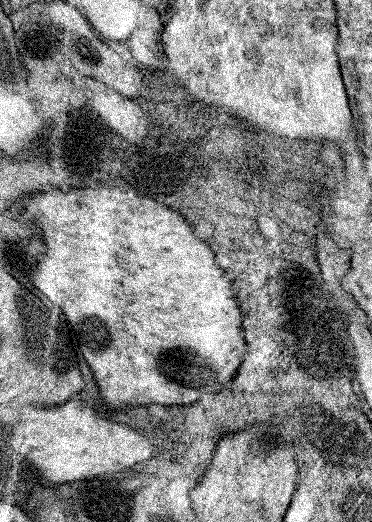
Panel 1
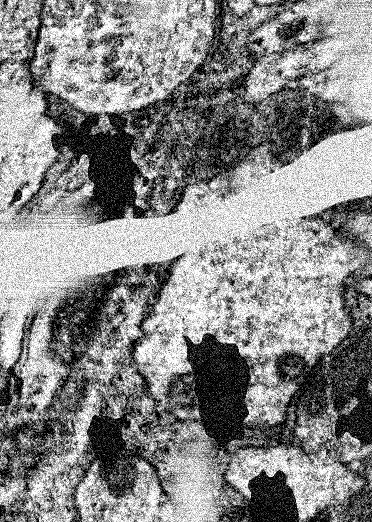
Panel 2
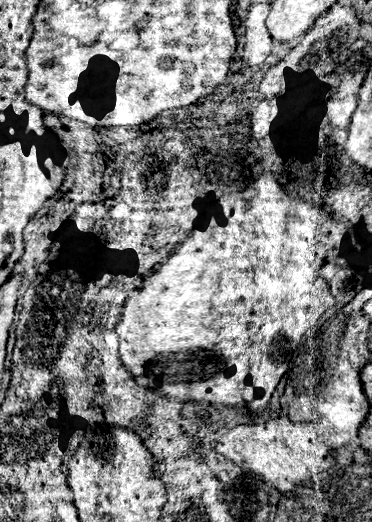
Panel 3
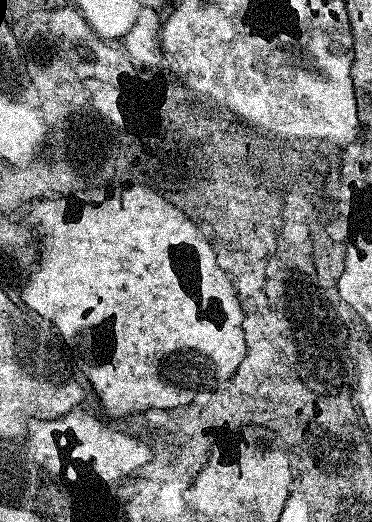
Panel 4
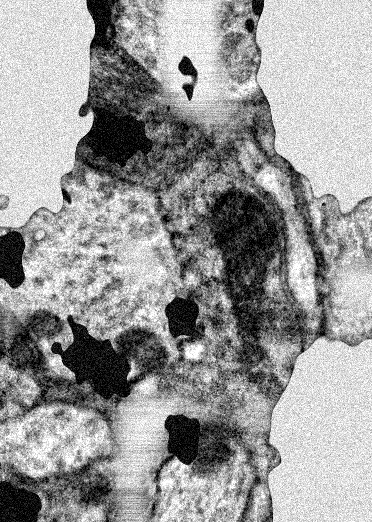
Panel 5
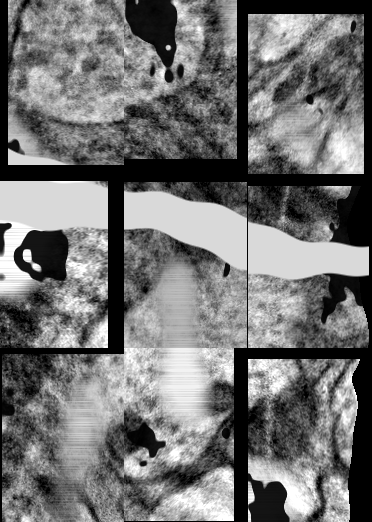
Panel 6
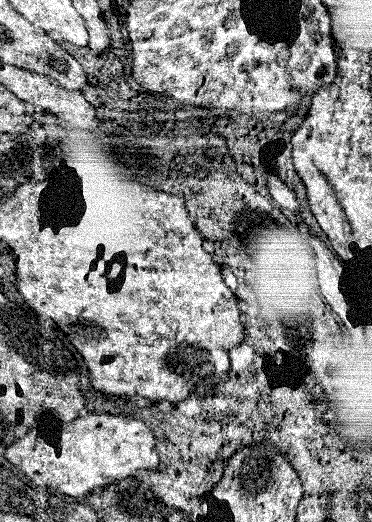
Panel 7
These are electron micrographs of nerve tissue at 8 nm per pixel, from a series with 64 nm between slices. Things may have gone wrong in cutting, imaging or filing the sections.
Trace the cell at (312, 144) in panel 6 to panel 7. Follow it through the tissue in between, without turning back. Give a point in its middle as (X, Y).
(4, 124)

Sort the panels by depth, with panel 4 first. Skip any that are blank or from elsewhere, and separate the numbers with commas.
4, 1, 3, 6, 2, 7, 5

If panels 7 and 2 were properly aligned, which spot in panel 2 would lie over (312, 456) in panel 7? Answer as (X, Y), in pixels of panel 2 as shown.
(66, 476)

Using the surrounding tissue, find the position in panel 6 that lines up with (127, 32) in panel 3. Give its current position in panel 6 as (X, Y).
(110, 37)

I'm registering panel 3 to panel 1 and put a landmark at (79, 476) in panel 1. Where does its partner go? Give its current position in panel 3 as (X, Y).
(265, 479)

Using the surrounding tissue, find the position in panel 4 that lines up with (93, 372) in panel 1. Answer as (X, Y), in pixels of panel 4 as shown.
(91, 384)

